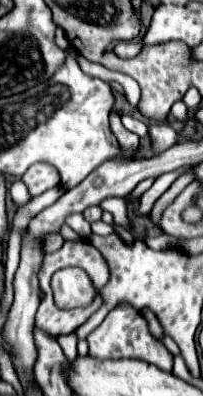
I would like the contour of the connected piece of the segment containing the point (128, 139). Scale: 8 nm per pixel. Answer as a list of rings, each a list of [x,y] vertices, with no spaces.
[[[113,111],[111,115],[111,131],[113,131],[113,135],[117,137],[117,141],[121,143],[121,149],[137,149],[139,147],[139,137],[137,135],[133,135],[133,133],[129,133],[123,125],[121,125],[121,119],[119,119],[119,115]]]

